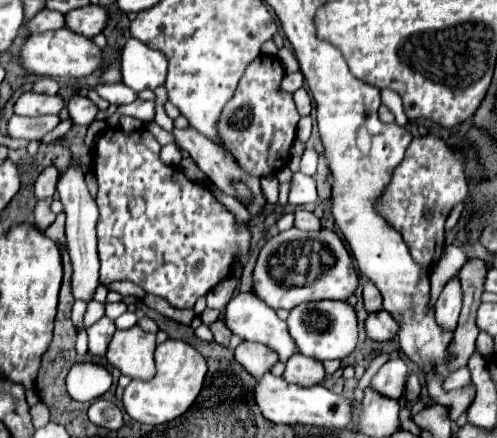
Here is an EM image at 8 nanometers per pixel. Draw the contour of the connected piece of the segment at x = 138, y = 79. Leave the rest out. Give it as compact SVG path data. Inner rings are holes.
M130 37L122 49L122 81L132 91L156 89L166 79L166 57Z

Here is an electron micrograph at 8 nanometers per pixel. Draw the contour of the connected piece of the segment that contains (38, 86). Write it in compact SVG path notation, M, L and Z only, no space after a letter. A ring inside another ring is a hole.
M36 79L32 91L34 93L44 93L44 95L56 95L58 93L58 83L54 79Z

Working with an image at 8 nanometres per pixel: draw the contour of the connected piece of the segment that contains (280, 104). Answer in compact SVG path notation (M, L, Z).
M258 55L258 59L246 67L238 89L230 103L226 103L218 123L222 141L232 151L238 165L252 177L270 175L284 167L290 159L290 147L296 137L296 123L300 115L292 101L292 93L280 89L282 77L284 67L278 57Z

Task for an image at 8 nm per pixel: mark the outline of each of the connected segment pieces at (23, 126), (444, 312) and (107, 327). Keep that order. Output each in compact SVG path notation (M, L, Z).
M12 115L12 119L6 125L6 135L12 139L42 139L48 131L52 131L58 125L58 115L42 115L42 117L18 117Z
M452 277L444 291L440 293L438 301L436 301L436 323L444 329L444 331L454 331L456 329L456 321L460 315L460 307L462 307L462 289L460 289L460 281L458 277Z
M102 317L98 323L94 323L88 329L88 353L92 357L104 357L114 331L116 331L116 327L108 317Z

